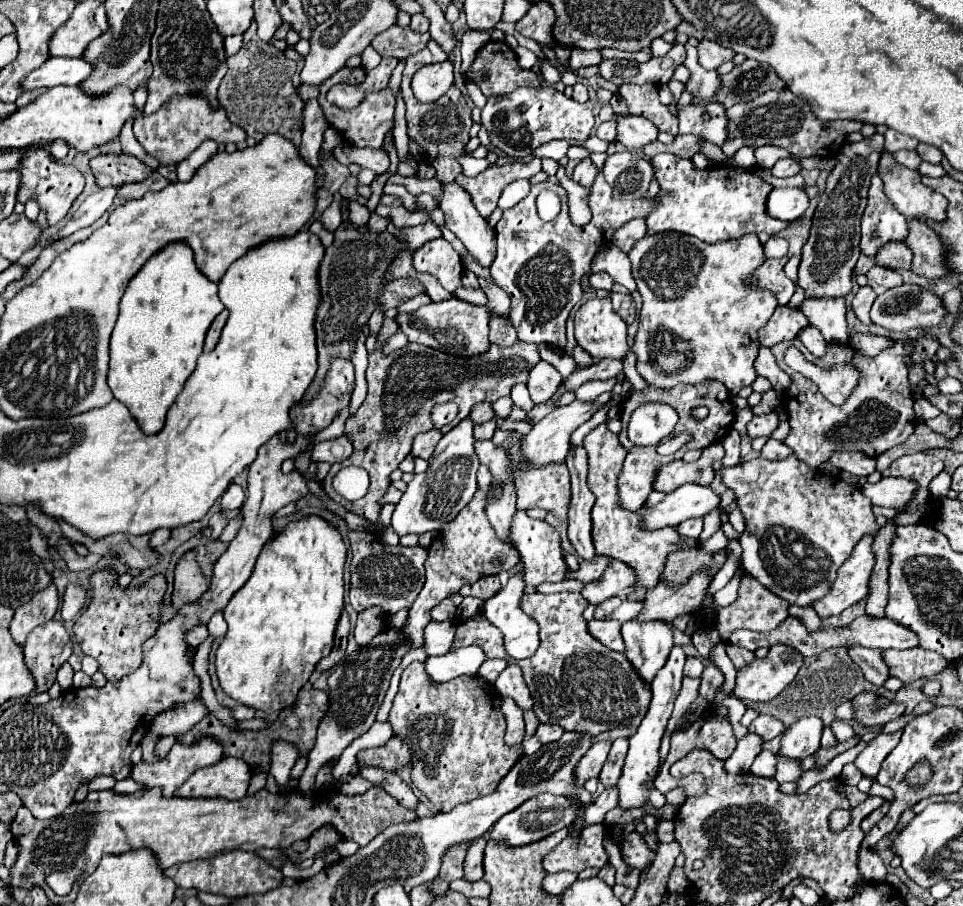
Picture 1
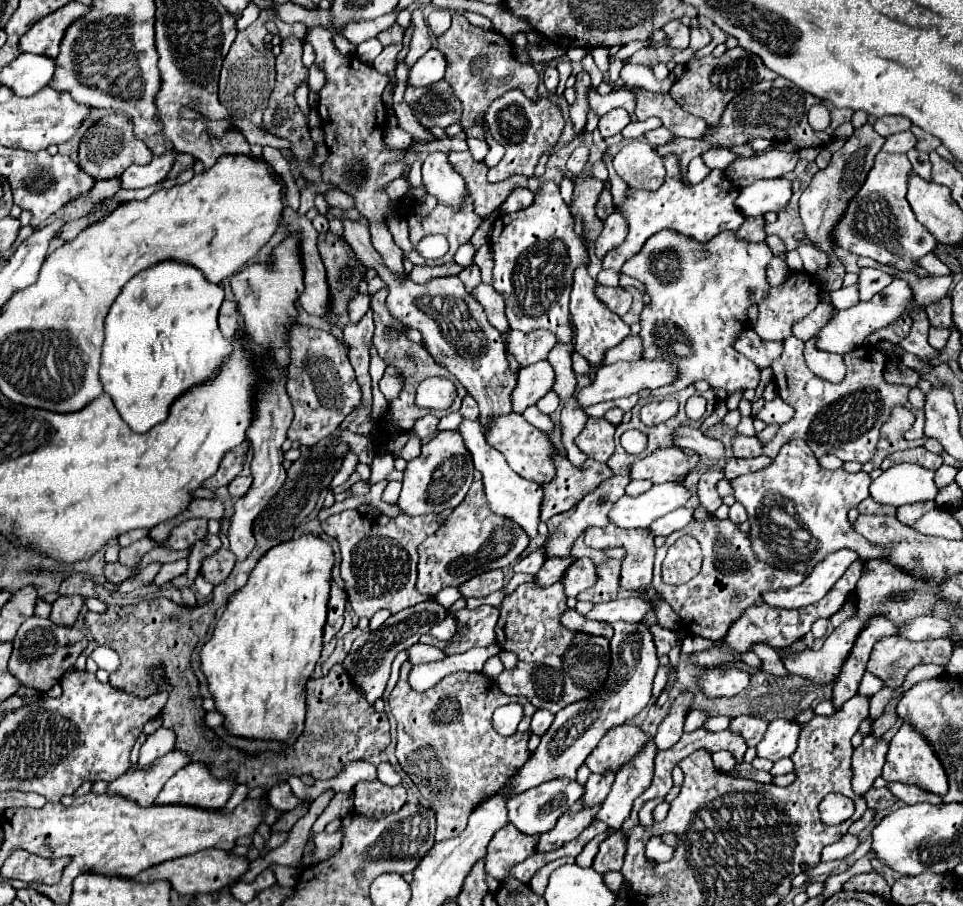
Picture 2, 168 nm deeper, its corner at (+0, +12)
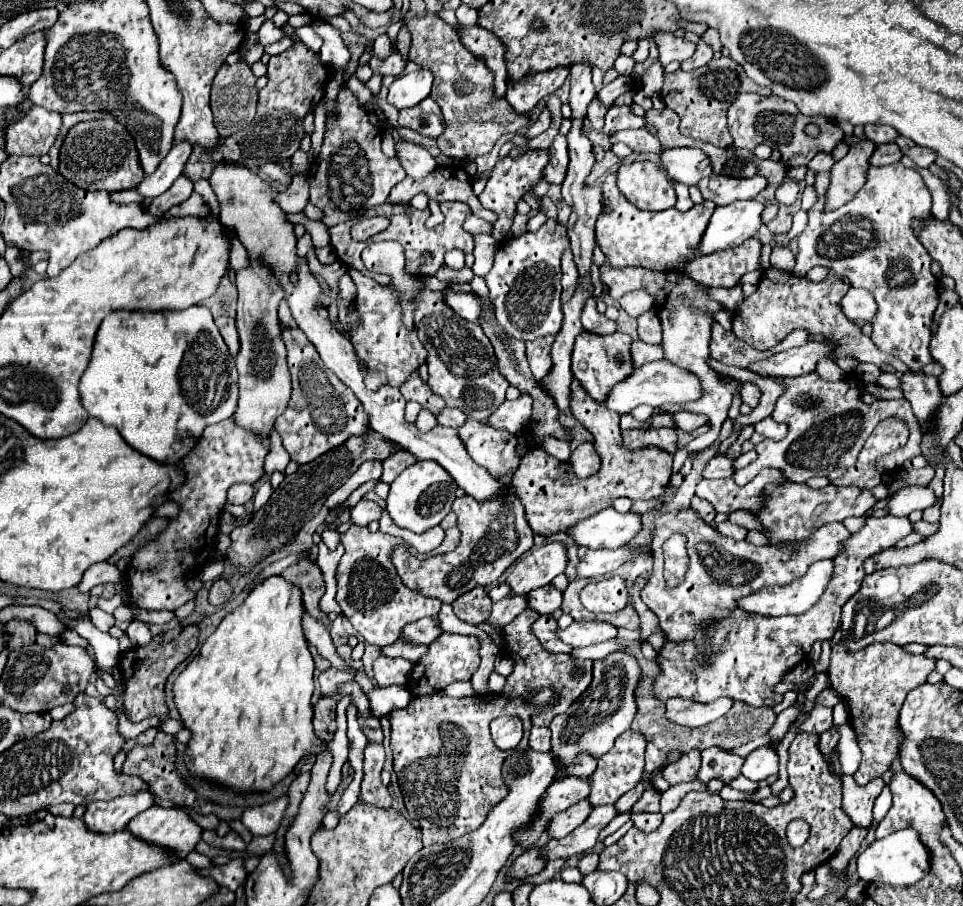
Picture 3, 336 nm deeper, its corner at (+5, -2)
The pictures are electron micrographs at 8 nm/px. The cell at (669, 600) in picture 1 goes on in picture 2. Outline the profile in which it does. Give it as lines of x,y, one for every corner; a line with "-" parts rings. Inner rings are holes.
638,595
630,599
616,599
610,603
598,603
588,613
590,619
614,623
614,621
642,621
648,613
654,611
654,601

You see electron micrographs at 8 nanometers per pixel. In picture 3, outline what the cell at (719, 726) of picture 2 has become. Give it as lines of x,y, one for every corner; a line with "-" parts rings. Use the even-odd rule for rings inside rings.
689,751
685,753
679,761
667,765
663,769
663,777
675,785
675,783
685,783
685,781
693,781
697,775
697,767
701,765
701,753
699,751

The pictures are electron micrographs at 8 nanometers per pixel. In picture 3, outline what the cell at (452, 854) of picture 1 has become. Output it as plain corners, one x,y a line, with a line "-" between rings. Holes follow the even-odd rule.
553,687
533,693
533,699
507,699
505,695
475,695
451,699
443,693
433,699
413,699
405,711
391,713
393,767
399,777
403,801
411,819
419,823
423,845
449,843
475,831
487,819
491,807
505,799
507,787
501,779
501,763
513,751
495,747
489,723
499,715
517,715
523,721
523,737
516,751
529,749
531,717
539,709
557,703

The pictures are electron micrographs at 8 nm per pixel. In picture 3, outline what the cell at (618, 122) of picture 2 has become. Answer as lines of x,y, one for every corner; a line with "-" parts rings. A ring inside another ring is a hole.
597,97
591,101
591,105
587,107
587,119
591,121
591,127
593,127
593,131
597,131
597,133
603,133
603,117
605,117
605,113
607,113
607,105
605,103
601,103

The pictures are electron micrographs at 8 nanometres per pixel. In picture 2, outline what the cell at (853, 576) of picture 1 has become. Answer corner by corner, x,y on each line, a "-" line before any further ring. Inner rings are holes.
852,549
836,551
830,557
826,557
822,565
814,567
814,573
810,573
810,577
806,577
798,587
764,593
764,601
768,605
776,605
784,609
798,609
798,607
814,605
836,585
836,581
844,575
844,571
854,561
858,561
856,551

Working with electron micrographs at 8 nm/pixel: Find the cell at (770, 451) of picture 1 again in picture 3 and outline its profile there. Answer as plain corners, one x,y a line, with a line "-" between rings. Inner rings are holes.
725,455
713,457
703,469
703,479
721,479
731,475
733,475
733,461
727,459

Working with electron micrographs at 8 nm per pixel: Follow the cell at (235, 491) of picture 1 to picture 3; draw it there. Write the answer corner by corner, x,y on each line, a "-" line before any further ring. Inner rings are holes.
235,483
235,485
231,485
227,499
229,499
229,503
241,503
243,505
243,503
251,501
253,495
255,495
253,485
249,485
249,483

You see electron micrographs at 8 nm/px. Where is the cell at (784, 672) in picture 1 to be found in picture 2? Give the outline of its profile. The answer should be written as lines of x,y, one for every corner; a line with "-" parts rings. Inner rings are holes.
740,667
704,671
702,677
698,679
698,683
702,685
702,691
708,697
732,697
748,689
750,681
752,681
752,673

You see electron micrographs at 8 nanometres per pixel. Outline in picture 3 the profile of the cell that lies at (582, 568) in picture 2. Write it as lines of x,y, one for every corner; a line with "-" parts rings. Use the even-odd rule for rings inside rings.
545,585
527,593
527,609
539,615
553,613
555,609
561,607
561,601
563,601
563,593
557,591
553,585

